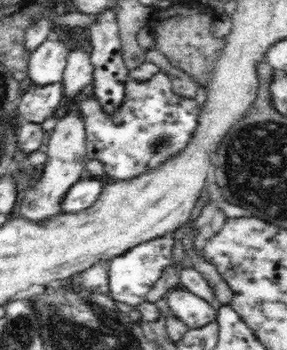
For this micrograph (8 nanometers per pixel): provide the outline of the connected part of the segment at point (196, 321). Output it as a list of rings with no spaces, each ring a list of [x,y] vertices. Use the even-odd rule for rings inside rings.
[[[176,287],[169,290],[167,305],[171,308],[173,316],[185,323],[187,327],[199,328],[216,319],[216,305],[212,305],[205,299],[193,295],[184,287]]]

